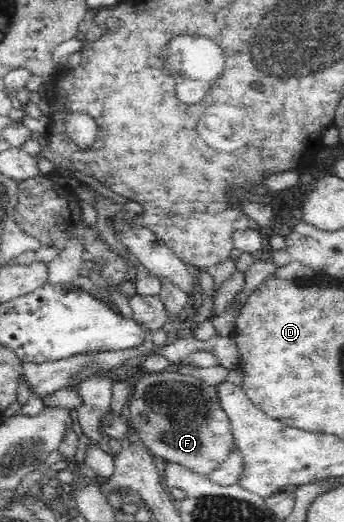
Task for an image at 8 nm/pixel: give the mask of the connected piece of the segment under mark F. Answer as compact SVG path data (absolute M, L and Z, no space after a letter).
M172 368L165 371L145 371L131 389L128 398L131 422L153 456L165 460L168 464L178 464L193 473L205 476L227 459L229 450L234 445L234 438L229 417L219 404L216 387L201 378L181 375Z

